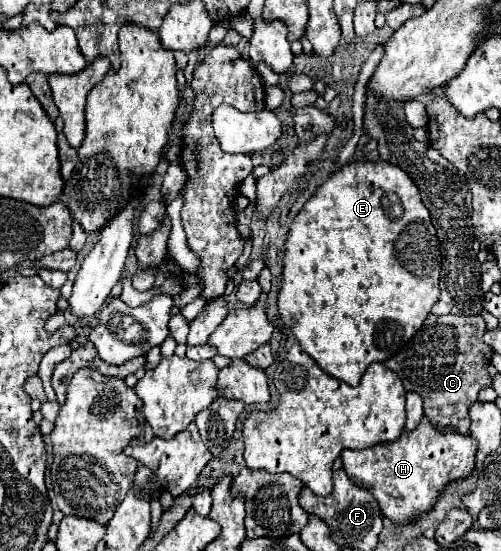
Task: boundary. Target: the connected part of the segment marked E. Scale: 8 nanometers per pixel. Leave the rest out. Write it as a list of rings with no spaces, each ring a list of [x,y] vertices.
[[[351,161],[315,191],[291,223],[279,315],[325,373],[355,387],[371,363],[397,355],[423,325],[439,299],[439,275],[441,251],[435,227],[411,177],[385,161]]]

